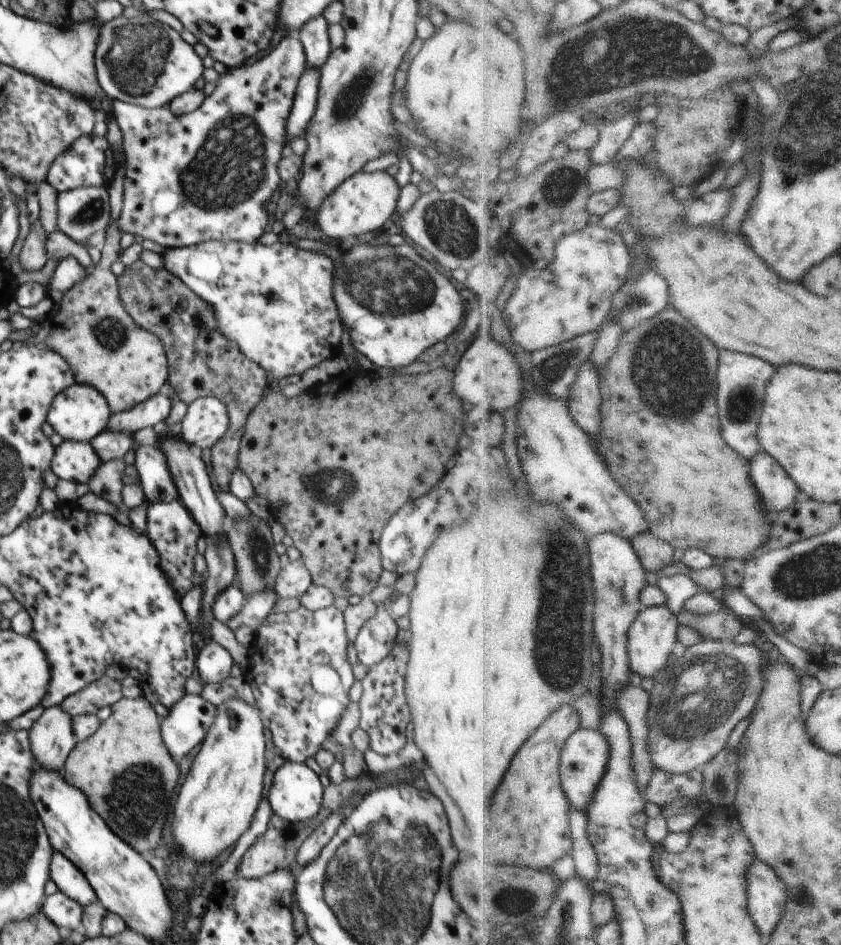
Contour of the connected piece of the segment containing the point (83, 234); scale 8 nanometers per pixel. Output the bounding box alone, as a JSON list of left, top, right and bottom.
[56,187,110,245]

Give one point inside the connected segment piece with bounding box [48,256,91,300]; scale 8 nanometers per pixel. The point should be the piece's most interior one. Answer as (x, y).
(69, 271)

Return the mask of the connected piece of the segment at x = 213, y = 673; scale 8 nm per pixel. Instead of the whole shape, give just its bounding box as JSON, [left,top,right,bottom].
[196,640,233,684]

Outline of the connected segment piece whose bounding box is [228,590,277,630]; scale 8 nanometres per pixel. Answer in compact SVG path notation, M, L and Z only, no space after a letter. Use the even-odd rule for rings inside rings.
M264 590L264 592L245 597L245 603L240 612L235 614L228 622L230 630L237 630L240 626L250 626L250 628L256 630L272 612L277 600L275 596L270 590Z

